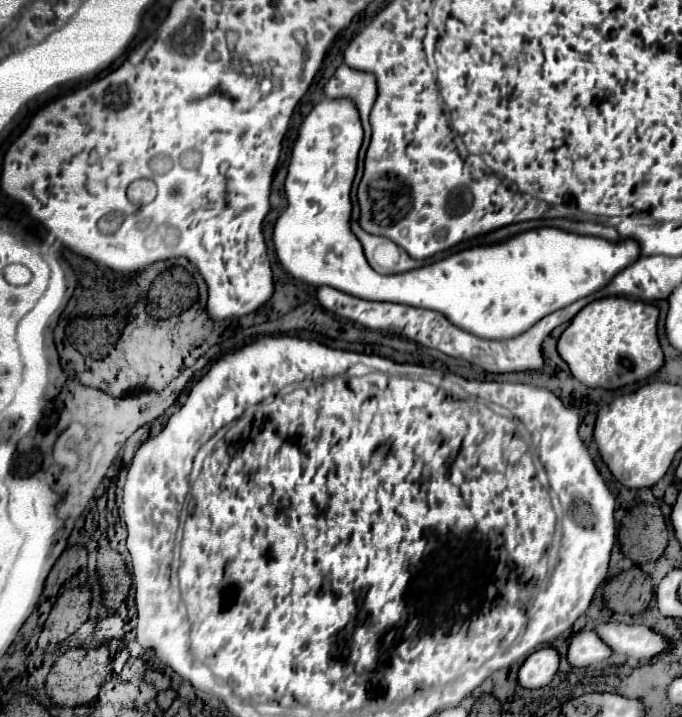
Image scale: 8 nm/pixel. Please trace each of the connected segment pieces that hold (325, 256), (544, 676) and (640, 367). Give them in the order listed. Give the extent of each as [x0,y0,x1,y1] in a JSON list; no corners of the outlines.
[[274,100,640,340],[518,648,560,690],[558,298,664,388]]

